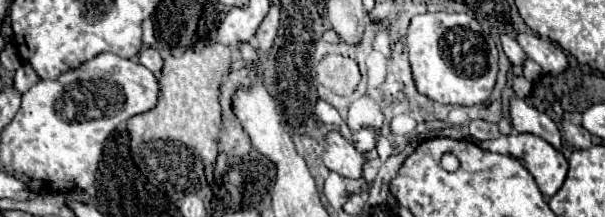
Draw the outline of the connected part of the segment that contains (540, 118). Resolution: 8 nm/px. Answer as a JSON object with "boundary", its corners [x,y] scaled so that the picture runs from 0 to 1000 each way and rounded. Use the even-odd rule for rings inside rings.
{"boundary":[[[858,447],[845,465],[845,567],[848,567],[848,594],[858,613],[878,613],[901,641],[917,687],[927,677],[927,613],[917,558],[904,521],[894,521],[884,493],[874,493]]]}

